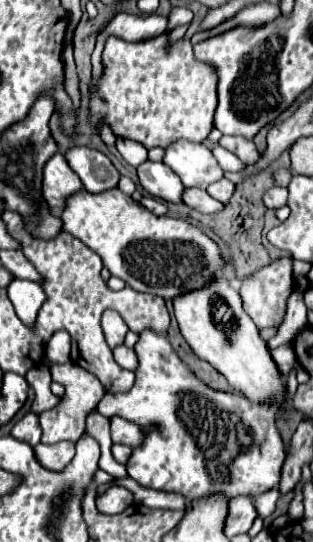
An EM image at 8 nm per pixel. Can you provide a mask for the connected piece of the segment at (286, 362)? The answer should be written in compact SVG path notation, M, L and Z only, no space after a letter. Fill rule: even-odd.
M289 343L289 345L281 345L281 347L273 349L273 351L271 351L271 359L279 365L279 371L281 371L283 381L287 381L289 371L295 367L295 353L293 353L291 343Z

